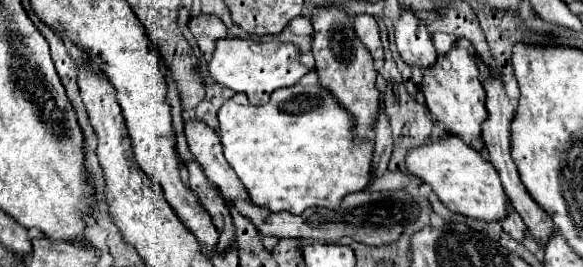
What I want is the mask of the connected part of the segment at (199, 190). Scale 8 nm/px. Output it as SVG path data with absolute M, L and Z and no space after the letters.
M188 159L186 161L186 169L190 173L190 179L188 179L190 189L196 193L196 197L202 203L202 207L210 213L212 223L216 225L216 229L220 233L218 251L224 251L236 239L236 231L234 231L234 223L232 223L232 217L230 217L230 211L228 211L220 191L206 179L206 173L202 171L200 163L196 163L194 159Z

